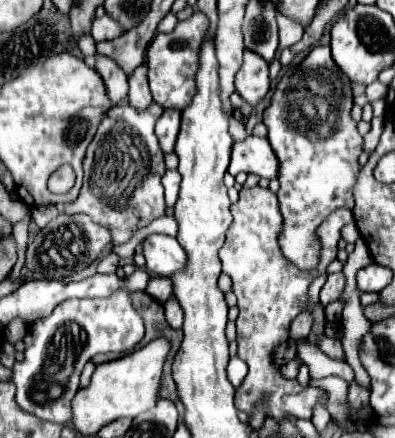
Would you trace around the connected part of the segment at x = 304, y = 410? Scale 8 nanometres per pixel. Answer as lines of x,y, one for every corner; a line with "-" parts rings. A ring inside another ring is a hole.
242,187
240,197
232,203
234,221
226,231
226,243
220,249
222,273
230,275
232,291
238,297
240,315
236,319
238,329
238,357
248,363
246,379
236,391
236,409
252,415
252,411
264,403
266,417
274,421
284,421
288,415
296,419
310,419
312,407
326,401
326,393
316,387
302,387
294,379
282,377
278,365
274,363
274,349
290,339
292,319
308,305
310,283
326,273
326,267
336,259
340,229
354,221
353,212
346,207
336,209
320,227
318,237
322,241
320,265
314,271
300,271
294,267
278,247
278,233
282,229
282,215
278,209
276,193
270,187

